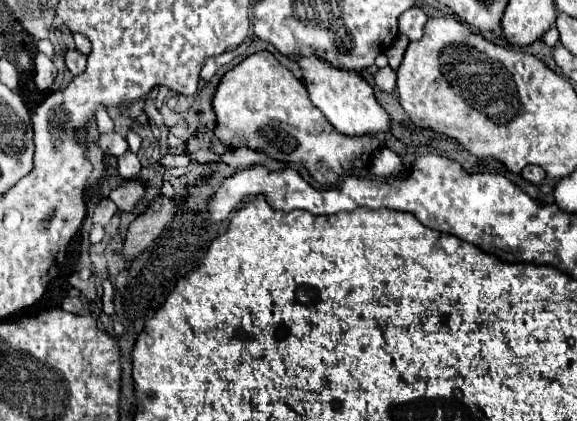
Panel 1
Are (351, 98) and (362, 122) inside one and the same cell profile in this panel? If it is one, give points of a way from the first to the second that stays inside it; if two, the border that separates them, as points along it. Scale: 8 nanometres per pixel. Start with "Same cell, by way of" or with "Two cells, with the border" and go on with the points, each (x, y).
Same cell, by way of (360, 109)

